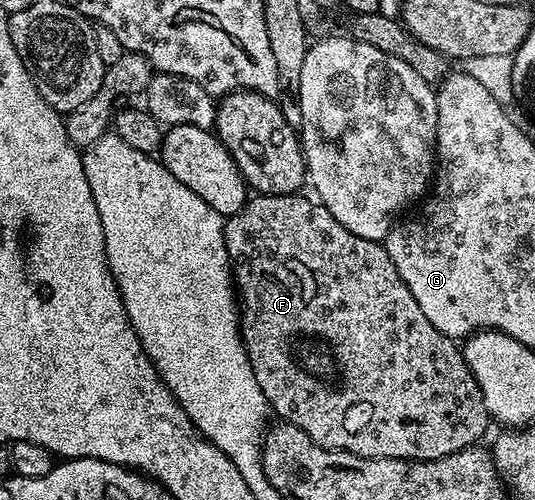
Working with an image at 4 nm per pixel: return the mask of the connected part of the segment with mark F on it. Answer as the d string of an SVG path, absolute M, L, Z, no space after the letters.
M297 193L287 195L253 195L246 200L240 213L234 213L225 222L225 246L229 264L233 271L233 284L239 298L239 320L241 338L247 355L251 359L251 371L255 371L255 383L263 391L265 402L274 414L278 413L282 422L307 431L307 435L317 445L325 449L339 449L342 453L354 453L360 457L394 457L396 461L434 461L452 453L476 446L477 441L491 425L491 418L481 388L467 367L462 346L454 338L443 335L423 315L415 295L407 291L407 283L399 279L395 263L387 255L384 244L371 239L359 239L352 231L347 231L327 207L312 196L301 197Z

